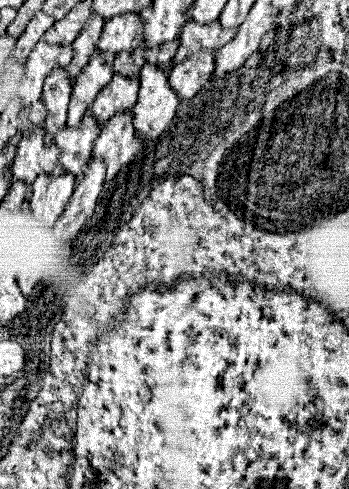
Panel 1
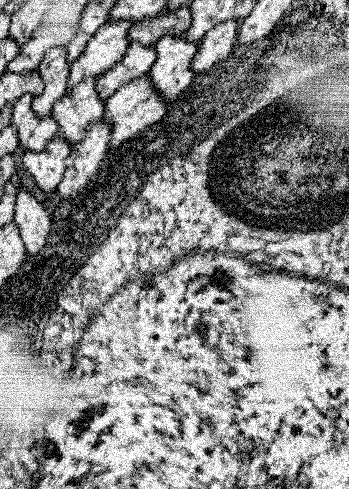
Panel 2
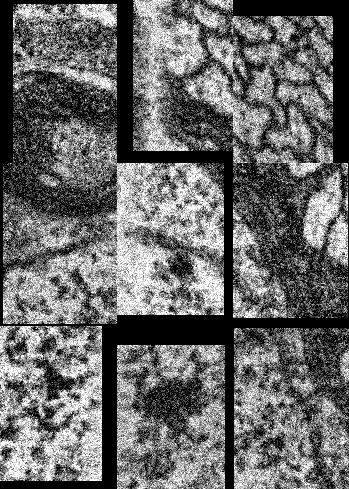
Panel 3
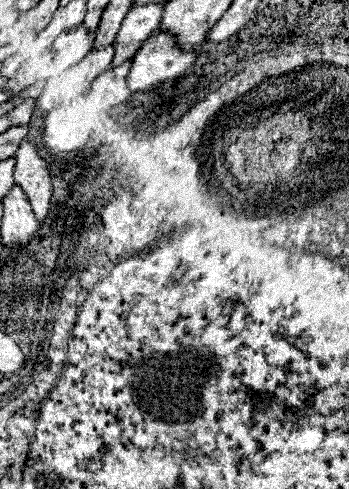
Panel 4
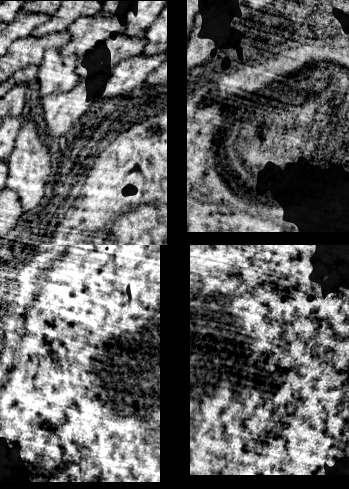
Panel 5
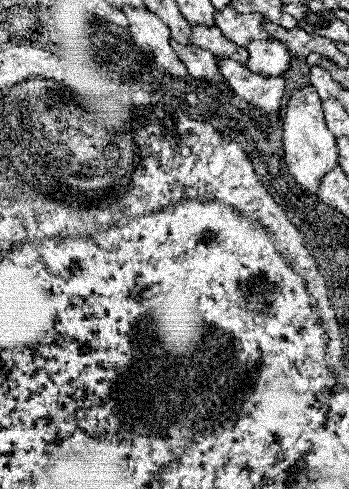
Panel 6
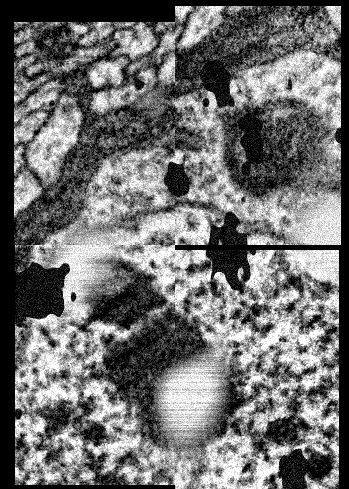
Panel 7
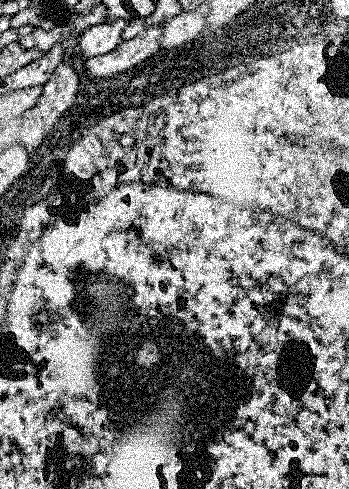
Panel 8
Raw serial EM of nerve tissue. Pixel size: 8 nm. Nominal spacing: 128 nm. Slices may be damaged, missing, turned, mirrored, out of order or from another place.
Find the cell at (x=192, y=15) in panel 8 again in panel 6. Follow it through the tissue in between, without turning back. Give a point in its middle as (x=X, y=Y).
(x=200, y=65)

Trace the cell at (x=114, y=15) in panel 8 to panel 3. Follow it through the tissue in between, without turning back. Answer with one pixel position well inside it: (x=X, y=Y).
(x=260, y=91)

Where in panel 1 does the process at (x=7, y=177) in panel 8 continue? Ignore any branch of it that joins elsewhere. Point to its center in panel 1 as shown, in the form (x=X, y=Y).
(x=4, y=302)

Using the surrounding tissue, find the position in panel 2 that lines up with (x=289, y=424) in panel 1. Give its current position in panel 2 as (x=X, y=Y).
(x=299, y=418)

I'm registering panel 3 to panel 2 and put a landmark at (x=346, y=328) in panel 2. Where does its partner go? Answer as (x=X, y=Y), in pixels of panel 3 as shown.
(x=14, y=317)

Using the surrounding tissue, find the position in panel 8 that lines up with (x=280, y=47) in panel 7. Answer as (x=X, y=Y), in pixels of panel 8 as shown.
(x=293, y=42)

